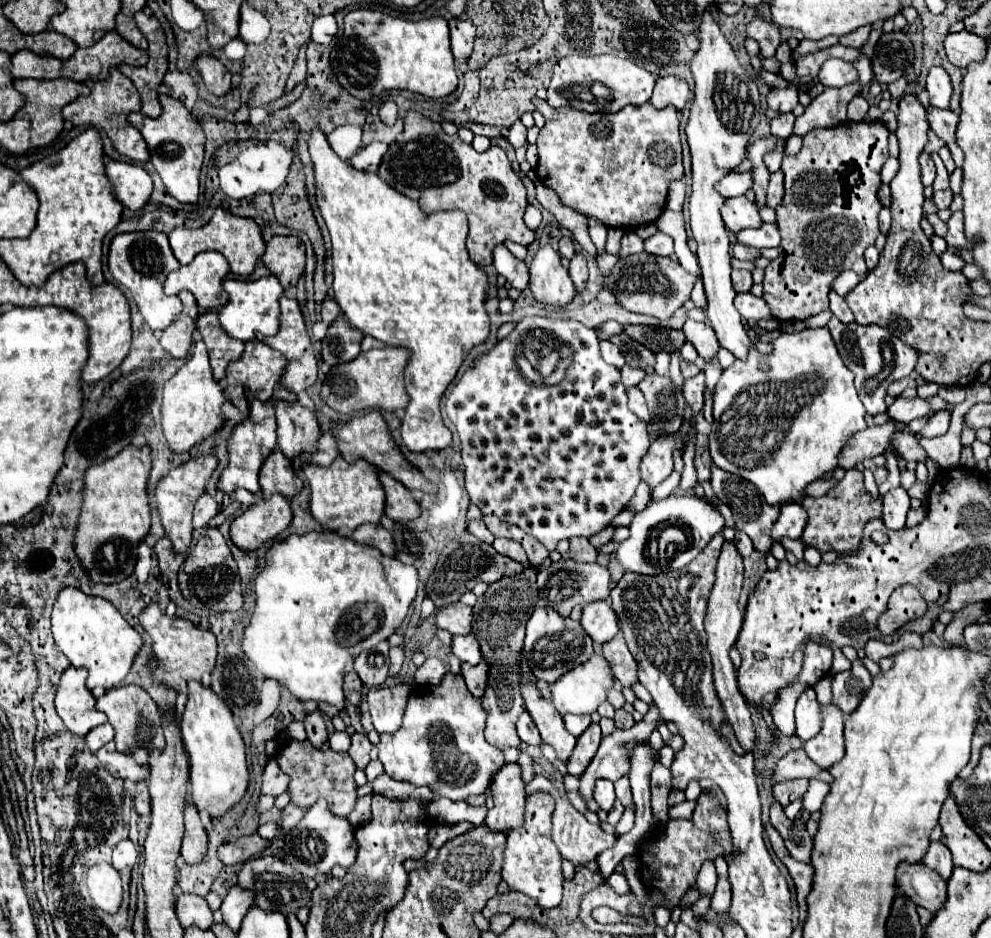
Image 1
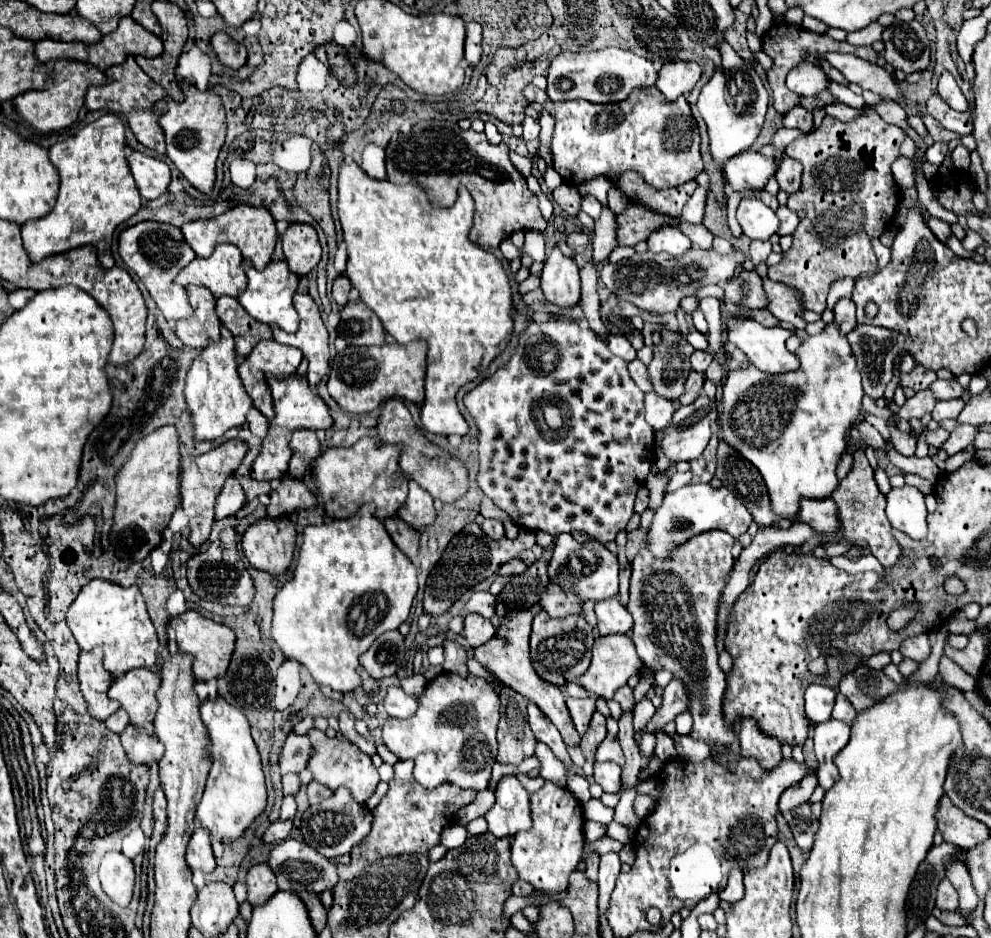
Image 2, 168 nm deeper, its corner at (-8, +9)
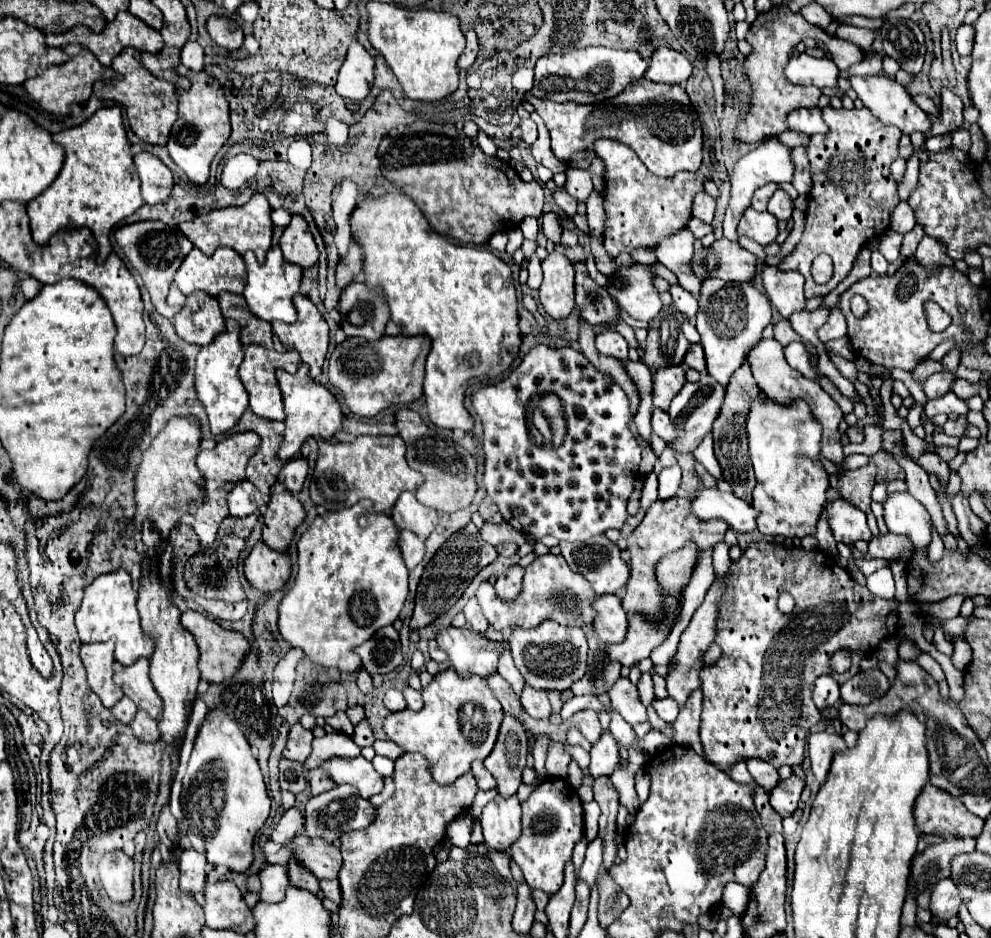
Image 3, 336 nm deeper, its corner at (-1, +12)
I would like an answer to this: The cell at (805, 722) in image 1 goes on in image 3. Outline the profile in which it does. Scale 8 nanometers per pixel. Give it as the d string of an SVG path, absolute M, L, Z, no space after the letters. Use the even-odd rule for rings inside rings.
M821 675L815 679L815 689L813 689L813 701L817 709L829 709L833 703L839 701L839 683L831 675Z

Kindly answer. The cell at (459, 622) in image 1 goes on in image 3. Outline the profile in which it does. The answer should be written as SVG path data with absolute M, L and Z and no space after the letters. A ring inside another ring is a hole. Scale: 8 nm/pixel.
M551 553L537 557L525 569L523 589L513 601L501 601L499 595L495 593L495 587L487 581L481 583L475 597L479 599L483 615L487 617L489 625L493 625L497 631L517 629L517 627L531 629L543 623L545 619L553 619L565 627L587 629L593 625L597 615L593 609L593 601L597 595L591 589L591 585L585 581L585 577L579 577L579 573L573 573L561 555L551 555Z

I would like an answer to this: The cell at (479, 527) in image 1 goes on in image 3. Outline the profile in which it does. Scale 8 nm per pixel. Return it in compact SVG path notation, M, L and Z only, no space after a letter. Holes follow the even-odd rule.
M505 521L499 523L499 525L491 525L491 523L485 523L483 529L481 529L481 537L491 543L491 545L501 545L501 543L515 543L517 547L523 545L527 541L527 537L519 531L515 531L511 525L507 525Z

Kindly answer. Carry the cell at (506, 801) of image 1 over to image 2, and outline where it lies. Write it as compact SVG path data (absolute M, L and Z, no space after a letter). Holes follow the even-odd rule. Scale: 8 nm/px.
M502 776L496 788L496 804L484 818L488 830L498 838L514 836L516 832L530 828L530 794L516 776Z

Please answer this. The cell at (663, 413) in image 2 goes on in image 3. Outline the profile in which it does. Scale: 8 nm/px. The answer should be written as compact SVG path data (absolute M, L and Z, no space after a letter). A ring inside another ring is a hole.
M655 409L653 417L651 417L651 425L653 425L653 431L655 431L667 445L671 445L671 443L677 439L677 433L675 433L675 429L673 429L673 425L671 425L671 419L669 419L669 415L667 415L665 411Z

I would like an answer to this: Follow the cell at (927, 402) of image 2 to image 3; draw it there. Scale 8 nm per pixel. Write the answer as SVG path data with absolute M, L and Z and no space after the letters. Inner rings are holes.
M947 371L935 373L935 375L931 375L931 377L923 383L923 389L925 389L925 393L927 393L929 399L937 399L937 397L945 395L945 393L951 389L951 385L955 383L955 379L957 379L955 373L947 373Z

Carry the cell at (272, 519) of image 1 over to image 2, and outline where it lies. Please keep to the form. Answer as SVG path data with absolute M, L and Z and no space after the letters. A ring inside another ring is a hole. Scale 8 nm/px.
M264 516L246 528L242 550L254 568L282 574L292 562L294 540L296 526L290 516Z

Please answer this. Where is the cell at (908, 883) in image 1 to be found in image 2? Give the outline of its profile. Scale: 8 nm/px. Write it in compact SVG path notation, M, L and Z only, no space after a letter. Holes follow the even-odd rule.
M942 878L936 890L936 906L940 910L950 910L954 912L958 908L958 892L954 890L954 886L950 884L950 880Z

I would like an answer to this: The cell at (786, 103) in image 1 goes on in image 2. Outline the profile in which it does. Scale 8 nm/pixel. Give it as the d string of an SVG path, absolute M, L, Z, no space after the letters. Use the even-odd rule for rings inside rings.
M806 62L788 74L786 86L798 96L816 96L828 86L828 78L820 66Z

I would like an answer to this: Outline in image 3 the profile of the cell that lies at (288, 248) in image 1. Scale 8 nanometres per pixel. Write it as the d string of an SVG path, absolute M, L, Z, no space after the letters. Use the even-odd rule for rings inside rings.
M293 215L291 223L285 227L285 231L281 235L279 245L281 245L285 259L303 269L313 267L319 259L319 251L313 241L313 235L309 231L309 225L301 215Z

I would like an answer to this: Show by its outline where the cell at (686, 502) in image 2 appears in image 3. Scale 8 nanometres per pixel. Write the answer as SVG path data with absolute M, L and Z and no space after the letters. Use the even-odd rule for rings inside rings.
M703 489L693 499L693 511L701 519L723 519L731 529L739 533L755 531L755 509L733 493Z

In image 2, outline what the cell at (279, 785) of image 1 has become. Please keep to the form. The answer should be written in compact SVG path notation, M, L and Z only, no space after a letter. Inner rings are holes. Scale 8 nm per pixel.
M294 732L288 734L282 752L280 752L280 760L278 760L278 768L282 774L298 774L306 768L306 760L310 758L310 740L308 736L298 736Z

